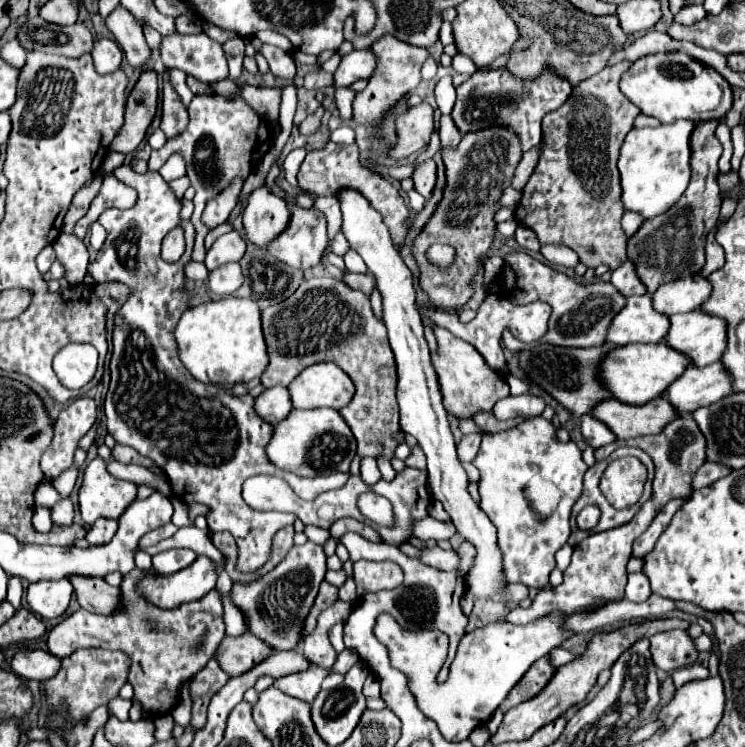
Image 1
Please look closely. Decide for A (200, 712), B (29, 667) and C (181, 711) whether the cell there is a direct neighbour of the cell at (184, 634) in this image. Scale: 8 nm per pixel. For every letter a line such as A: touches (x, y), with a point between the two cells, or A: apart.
A: touches (199, 671)
B: touches (52, 653)
C: touches (177, 697)

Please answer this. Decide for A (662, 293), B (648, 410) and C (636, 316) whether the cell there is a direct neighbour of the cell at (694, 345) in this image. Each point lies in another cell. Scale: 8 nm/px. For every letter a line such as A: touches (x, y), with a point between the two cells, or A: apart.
A: touches (685, 312)
B: apart
C: touches (669, 328)

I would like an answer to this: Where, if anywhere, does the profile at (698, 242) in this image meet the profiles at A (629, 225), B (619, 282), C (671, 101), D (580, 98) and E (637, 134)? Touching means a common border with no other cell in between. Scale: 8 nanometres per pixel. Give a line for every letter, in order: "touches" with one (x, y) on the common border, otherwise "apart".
A: touches (637, 229)
B: touches (638, 275)
C: touches (708, 119)
D: touches (625, 248)
E: touches (689, 178)

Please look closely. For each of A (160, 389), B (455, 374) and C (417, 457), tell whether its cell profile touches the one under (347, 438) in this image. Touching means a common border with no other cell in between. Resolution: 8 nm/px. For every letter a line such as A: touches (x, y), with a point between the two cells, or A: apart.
A: touches (292, 471)
B: apart
C: apart

